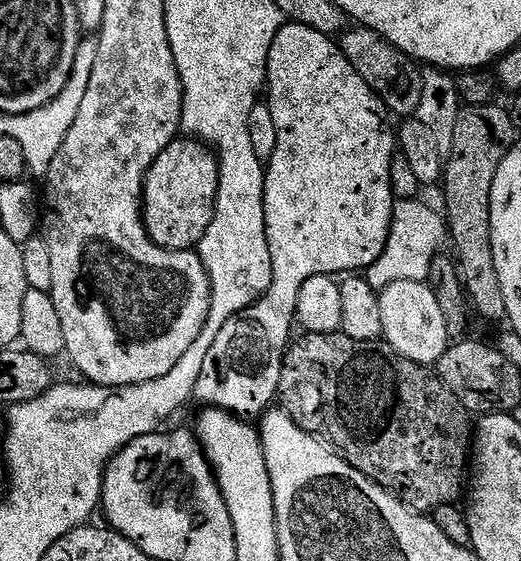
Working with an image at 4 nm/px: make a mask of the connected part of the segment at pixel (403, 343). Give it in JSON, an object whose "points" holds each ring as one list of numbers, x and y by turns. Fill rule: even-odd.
{"points":[[421,280,392,282,378,293,380,298,380,318,384,322,382,340,392,346,404,358,417,364,437,365,438,359,446,353,452,341,448,336,443,311,436,302,429,283]]}

